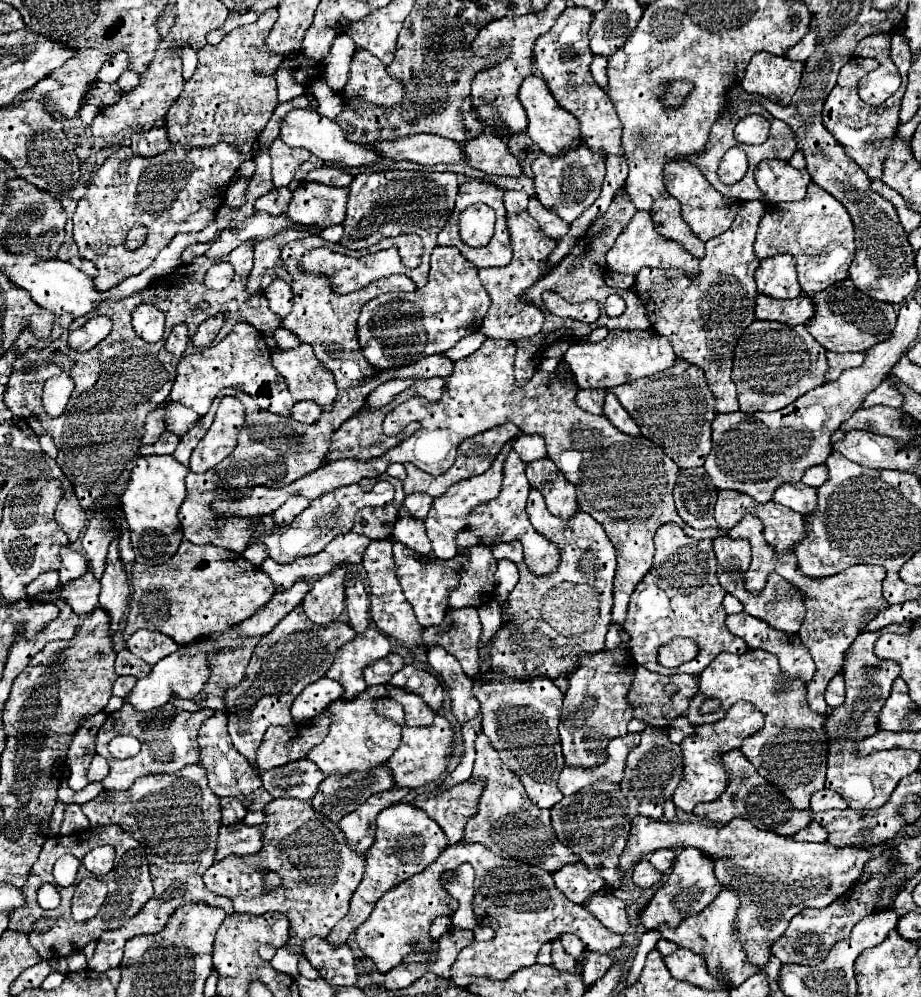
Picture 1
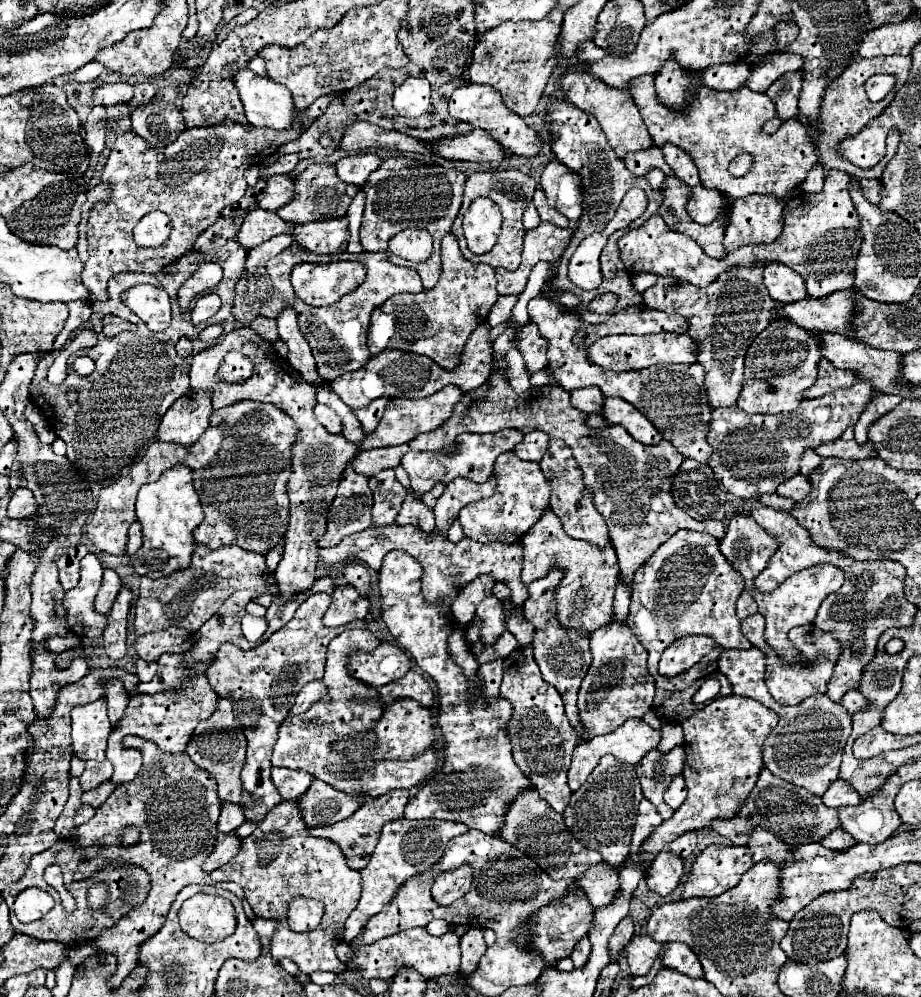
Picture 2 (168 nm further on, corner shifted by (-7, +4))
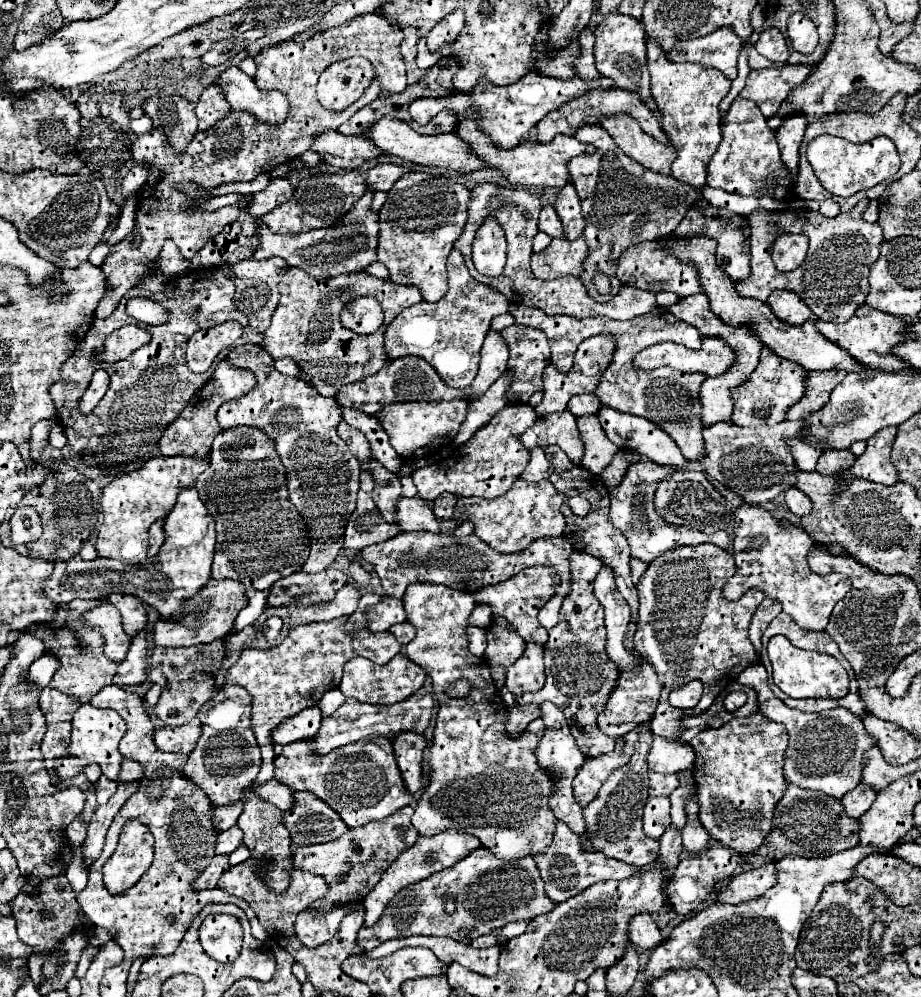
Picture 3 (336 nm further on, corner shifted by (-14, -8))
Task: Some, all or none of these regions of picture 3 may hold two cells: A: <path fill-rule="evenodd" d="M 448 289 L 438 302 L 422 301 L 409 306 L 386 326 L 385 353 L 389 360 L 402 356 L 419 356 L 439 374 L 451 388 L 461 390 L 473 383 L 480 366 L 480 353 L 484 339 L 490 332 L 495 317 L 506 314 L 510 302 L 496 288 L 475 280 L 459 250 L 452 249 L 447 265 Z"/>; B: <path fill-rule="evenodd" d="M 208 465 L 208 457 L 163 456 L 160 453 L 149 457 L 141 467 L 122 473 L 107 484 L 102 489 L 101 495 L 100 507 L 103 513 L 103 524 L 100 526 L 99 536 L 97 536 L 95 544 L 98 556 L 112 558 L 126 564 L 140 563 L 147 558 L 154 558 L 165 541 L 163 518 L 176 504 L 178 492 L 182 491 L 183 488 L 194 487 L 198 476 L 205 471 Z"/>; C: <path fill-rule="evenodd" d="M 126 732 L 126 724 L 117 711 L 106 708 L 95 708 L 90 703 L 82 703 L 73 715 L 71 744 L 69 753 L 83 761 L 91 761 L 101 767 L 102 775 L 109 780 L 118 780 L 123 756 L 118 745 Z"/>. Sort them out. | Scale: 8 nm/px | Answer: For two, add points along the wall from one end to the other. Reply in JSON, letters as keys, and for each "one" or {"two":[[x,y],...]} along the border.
{"A":"one","B":{"two":[[162,519],[157,519],[147,530],[146,555],[148,557]]},"C":"one"}

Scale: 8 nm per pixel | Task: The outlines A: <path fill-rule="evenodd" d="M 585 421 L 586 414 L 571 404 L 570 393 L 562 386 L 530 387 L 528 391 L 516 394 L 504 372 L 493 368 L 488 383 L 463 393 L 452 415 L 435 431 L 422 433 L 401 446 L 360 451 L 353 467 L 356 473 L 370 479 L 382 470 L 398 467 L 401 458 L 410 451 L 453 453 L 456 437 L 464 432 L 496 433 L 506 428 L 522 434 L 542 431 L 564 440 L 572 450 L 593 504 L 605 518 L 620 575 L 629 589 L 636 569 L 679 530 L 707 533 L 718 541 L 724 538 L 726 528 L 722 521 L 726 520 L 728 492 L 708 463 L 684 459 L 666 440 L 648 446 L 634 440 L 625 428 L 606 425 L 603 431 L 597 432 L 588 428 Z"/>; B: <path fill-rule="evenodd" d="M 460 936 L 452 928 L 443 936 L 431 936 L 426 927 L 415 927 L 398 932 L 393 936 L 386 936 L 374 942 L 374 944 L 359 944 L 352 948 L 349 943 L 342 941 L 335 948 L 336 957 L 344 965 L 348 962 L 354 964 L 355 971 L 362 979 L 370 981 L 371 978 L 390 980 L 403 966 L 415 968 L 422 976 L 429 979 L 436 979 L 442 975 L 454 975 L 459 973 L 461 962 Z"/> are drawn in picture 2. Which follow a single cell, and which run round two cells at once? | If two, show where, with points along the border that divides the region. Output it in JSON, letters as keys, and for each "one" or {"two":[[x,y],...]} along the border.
{"A":{"two":[[684,459],[672,476],[670,495],[673,501],[695,519],[715,519],[721,521]]},"B":"one"}

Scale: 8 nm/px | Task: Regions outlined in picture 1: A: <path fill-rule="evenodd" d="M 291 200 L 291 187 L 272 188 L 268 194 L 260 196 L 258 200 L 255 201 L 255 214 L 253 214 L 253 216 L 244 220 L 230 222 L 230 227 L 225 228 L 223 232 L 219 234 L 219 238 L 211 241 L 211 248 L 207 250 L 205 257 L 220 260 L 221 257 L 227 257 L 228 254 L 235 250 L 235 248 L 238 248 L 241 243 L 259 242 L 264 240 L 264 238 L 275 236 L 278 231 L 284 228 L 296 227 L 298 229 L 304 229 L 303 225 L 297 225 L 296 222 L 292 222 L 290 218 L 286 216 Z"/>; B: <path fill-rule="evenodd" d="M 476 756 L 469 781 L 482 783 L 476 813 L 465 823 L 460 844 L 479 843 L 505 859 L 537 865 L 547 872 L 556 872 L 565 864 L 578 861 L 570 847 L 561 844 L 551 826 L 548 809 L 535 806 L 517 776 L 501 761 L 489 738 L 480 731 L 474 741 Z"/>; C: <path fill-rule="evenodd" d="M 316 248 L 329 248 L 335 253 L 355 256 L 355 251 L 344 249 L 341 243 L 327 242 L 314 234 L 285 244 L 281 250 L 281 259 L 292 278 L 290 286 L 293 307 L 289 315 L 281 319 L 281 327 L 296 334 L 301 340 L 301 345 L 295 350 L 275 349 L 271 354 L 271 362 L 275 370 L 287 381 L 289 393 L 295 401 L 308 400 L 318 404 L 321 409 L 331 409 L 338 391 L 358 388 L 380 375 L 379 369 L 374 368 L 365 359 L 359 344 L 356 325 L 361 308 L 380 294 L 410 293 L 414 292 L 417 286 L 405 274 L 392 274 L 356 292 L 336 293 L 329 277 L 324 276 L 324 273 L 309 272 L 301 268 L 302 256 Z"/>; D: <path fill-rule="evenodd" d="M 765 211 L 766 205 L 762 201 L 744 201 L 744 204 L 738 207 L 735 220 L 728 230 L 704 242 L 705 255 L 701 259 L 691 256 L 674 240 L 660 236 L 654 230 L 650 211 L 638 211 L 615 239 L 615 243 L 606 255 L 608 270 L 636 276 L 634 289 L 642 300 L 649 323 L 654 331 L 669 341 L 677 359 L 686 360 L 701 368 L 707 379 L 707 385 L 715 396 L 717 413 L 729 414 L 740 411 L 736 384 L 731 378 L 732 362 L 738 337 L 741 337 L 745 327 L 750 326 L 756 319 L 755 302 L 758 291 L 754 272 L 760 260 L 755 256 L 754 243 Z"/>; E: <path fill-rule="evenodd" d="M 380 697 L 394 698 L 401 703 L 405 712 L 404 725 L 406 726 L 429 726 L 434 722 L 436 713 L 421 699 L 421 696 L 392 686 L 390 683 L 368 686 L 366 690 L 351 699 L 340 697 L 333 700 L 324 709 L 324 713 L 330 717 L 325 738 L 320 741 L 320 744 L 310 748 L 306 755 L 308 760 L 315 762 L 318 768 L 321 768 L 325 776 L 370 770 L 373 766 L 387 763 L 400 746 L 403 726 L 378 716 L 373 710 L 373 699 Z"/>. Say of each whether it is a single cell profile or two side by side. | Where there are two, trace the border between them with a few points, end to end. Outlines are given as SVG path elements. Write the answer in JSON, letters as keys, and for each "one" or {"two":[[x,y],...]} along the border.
{"A":{"two":[[255,211],[263,211],[273,216],[285,215]]},"B":"one","C":{"two":[[301,343],[306,342],[312,346],[316,357],[332,373],[338,390]]},"D":{"two":[[699,259],[694,276],[674,267],[649,266],[644,266],[636,275]]},"E":"one"}

